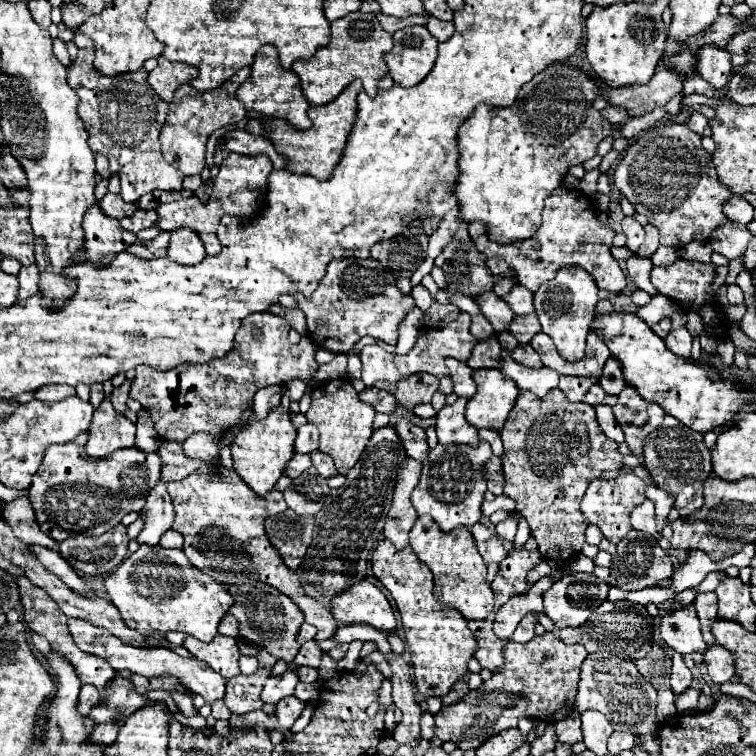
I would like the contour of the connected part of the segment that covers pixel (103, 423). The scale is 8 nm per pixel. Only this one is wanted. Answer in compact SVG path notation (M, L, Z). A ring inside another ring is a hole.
M104 398L98 410L94 410L90 438L86 444L86 452L92 458L104 458L114 450L132 448L136 426L120 412L114 410L112 402Z

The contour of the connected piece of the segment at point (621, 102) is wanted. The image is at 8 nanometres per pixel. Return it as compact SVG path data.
M658 66L648 84L632 84L622 88L602 88L610 104L628 110L628 116L644 116L658 106L670 102L682 90L682 78Z

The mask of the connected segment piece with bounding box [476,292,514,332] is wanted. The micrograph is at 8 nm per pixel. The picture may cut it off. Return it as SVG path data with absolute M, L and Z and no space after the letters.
M486 292L486 294L478 296L476 302L496 332L500 332L502 328L506 328L510 324L514 312L508 312L508 304L500 296L496 296L494 292Z

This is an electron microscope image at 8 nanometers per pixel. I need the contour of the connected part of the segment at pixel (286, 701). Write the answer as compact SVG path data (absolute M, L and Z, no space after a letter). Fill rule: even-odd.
M296 696L282 698L282 702L276 704L276 718L284 730L290 730L302 710L304 710L304 702L300 702Z

